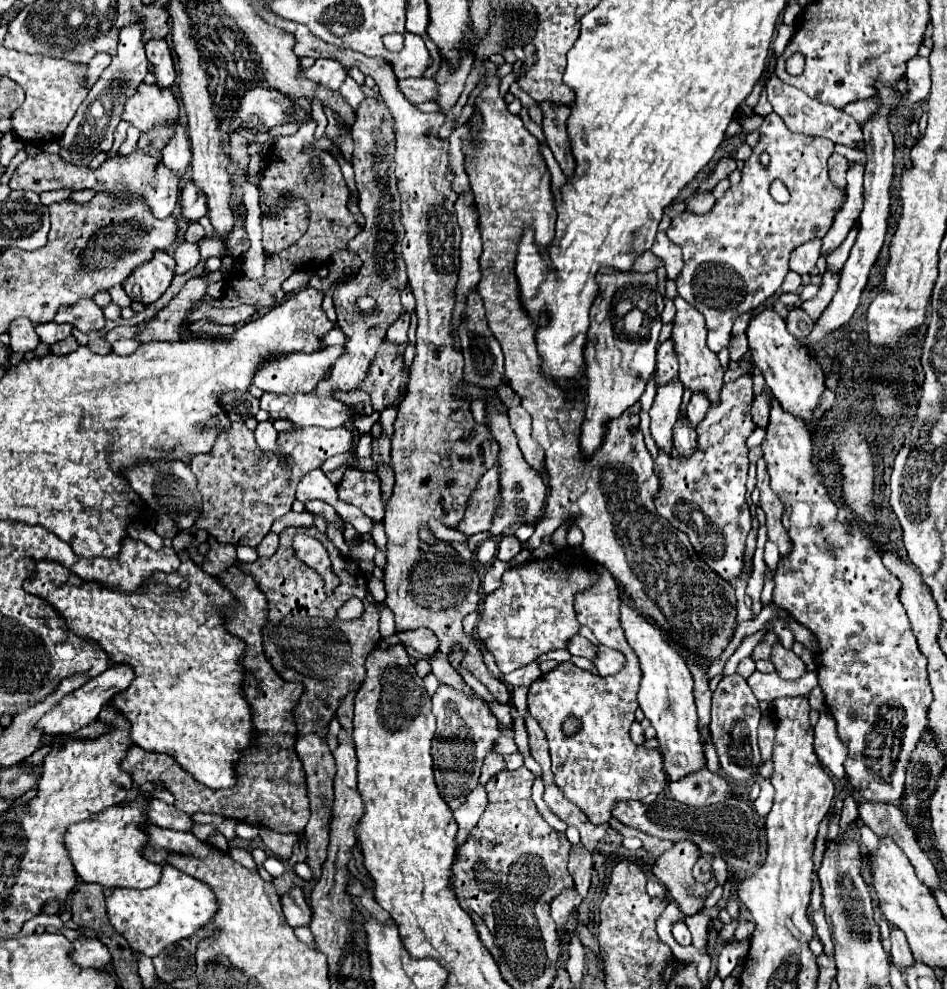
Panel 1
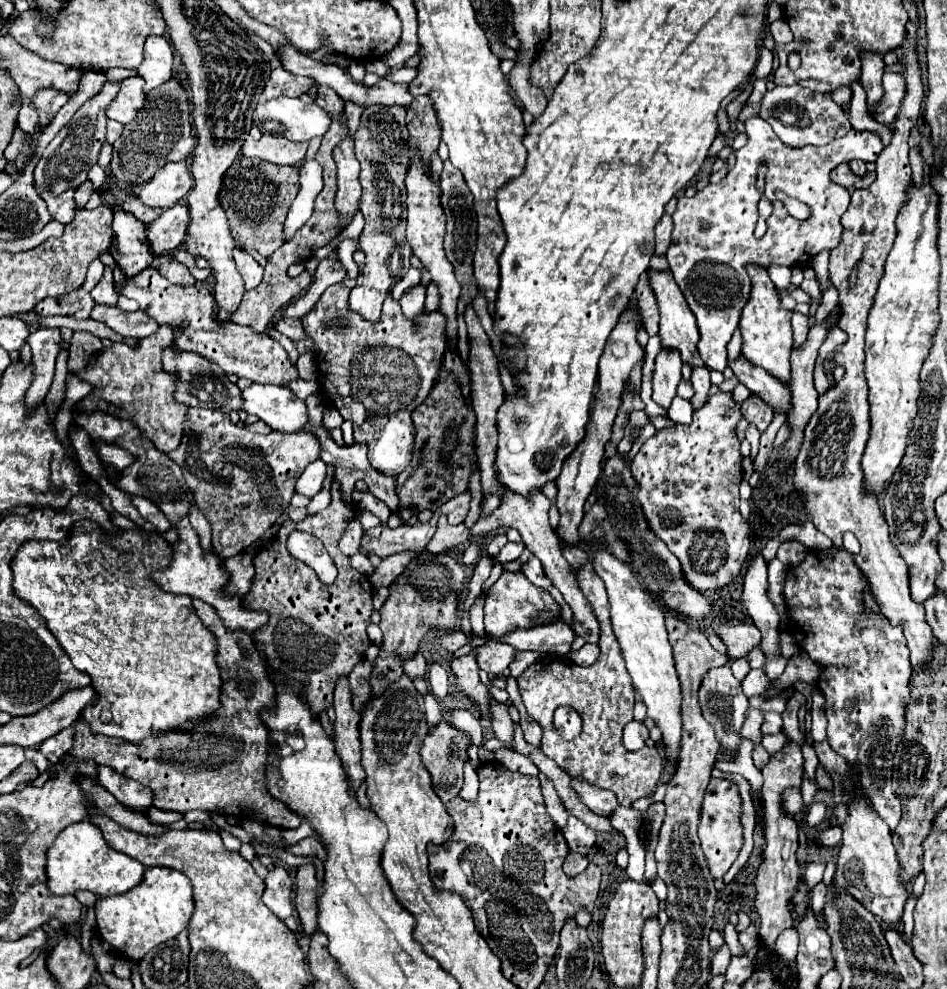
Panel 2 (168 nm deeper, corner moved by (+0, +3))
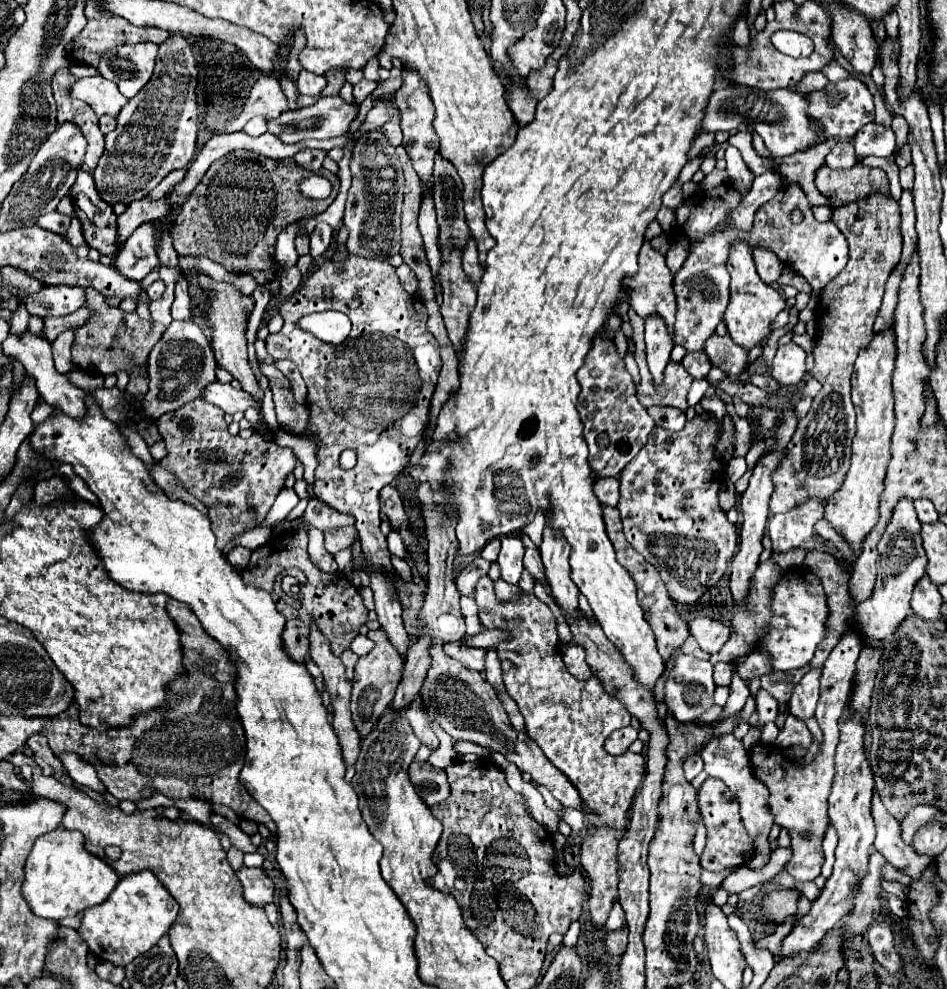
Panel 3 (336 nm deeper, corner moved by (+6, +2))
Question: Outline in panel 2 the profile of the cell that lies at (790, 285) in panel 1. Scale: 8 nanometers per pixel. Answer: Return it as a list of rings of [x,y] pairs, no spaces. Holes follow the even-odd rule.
[[[770,265],[768,267],[768,275],[772,279],[772,283],[776,285],[776,289],[784,291],[790,287],[790,267],[782,267],[782,265]]]

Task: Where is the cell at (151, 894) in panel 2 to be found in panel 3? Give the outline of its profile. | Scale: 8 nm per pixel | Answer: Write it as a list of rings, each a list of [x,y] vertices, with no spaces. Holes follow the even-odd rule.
[[[140,870],[122,876],[106,902],[84,910],[78,932],[100,960],[110,960],[116,966],[128,966],[136,956],[148,952],[164,934],[168,934],[176,916],[178,902],[164,888],[158,876],[152,870]]]

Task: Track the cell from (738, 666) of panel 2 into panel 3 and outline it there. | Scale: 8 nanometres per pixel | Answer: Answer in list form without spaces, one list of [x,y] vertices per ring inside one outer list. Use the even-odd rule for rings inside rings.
[[[720,662],[720,664],[714,666],[714,674],[716,674],[718,686],[728,686],[732,676],[734,676],[734,668],[732,668],[732,664],[722,664]]]

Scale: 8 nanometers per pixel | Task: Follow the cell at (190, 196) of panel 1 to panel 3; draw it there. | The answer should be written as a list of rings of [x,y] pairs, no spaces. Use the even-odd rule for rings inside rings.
[[[144,222],[134,234],[122,244],[120,254],[116,254],[114,264],[126,278],[142,280],[148,272],[160,266],[158,258],[160,224]]]

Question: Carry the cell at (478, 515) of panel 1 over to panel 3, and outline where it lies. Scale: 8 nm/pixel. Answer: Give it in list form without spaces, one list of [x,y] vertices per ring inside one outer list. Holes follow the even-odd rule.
[[[348,526],[348,528],[344,528],[344,530],[326,534],[326,550],[328,550],[330,554],[338,554],[340,550],[352,548],[356,540],[358,540],[356,526]]]

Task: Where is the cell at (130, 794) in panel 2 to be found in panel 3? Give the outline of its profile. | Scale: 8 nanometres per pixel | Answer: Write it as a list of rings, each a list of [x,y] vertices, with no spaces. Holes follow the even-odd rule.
[[[70,752],[58,754],[58,758],[62,760],[66,772],[68,772],[78,784],[82,784],[82,786],[86,786],[86,788],[90,788],[90,790],[94,790],[94,792],[100,792],[100,794],[106,794],[106,792],[108,792],[106,786],[104,786],[104,782],[98,778],[96,768],[94,768],[90,762],[86,762],[84,758],[78,758],[76,754],[70,754]]]

